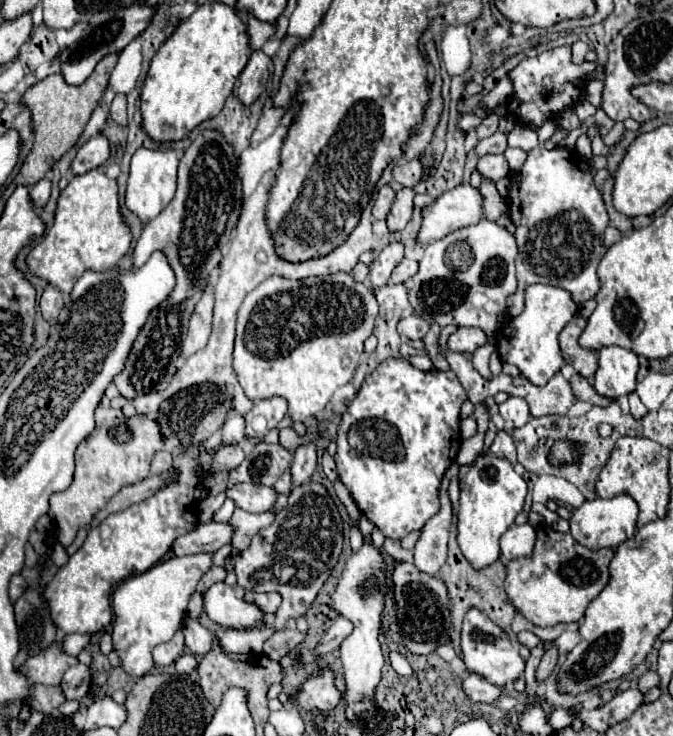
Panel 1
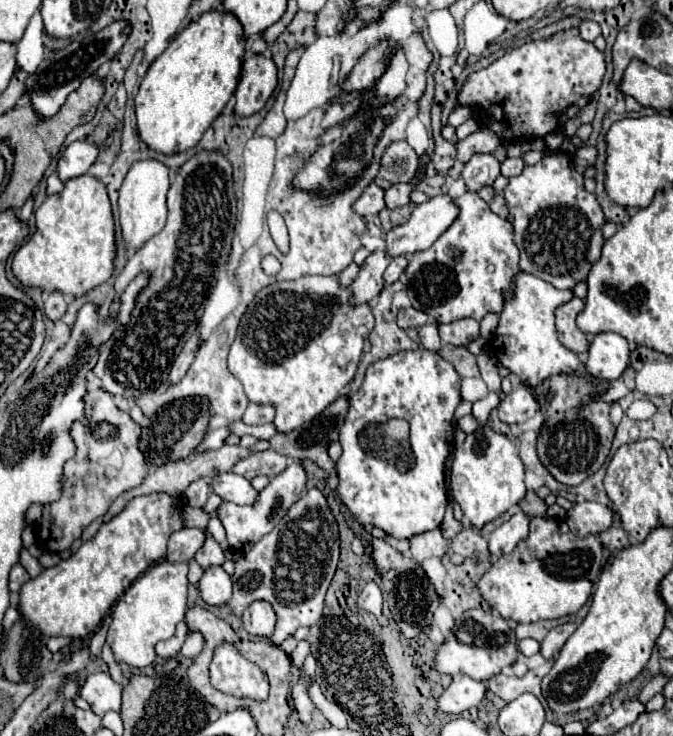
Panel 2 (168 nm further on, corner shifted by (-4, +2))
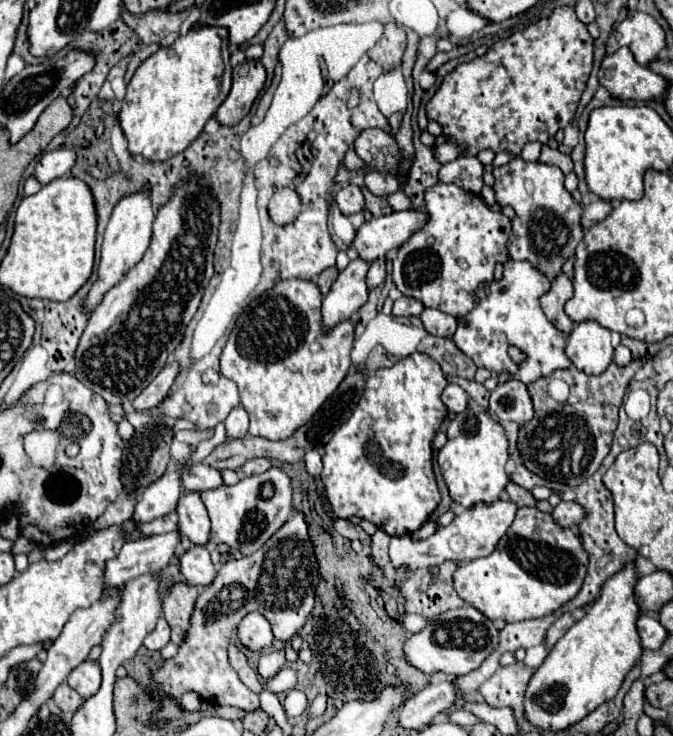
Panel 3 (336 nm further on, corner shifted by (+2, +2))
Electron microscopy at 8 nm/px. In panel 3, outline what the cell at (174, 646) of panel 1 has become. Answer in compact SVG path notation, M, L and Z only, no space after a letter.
M159 618L155 630L145 638L145 646L147 646L151 652L161 650L161 648L169 642L169 632L171 632L171 630L169 630L167 620L165 620L165 618Z

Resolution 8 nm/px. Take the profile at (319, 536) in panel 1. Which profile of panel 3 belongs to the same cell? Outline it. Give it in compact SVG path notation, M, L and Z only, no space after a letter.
M293 512L287 524L283 524L283 528L279 528L279 532L275 532L259 552L239 560L229 560L221 566L215 580L201 590L195 602L189 630L185 640L179 644L177 656L165 660L155 670L151 668L151 680L171 698L179 698L183 692L191 690L211 704L237 706L247 712L257 710L259 696L239 680L227 660L231 634L245 614L261 612L269 620L275 638L287 642L311 614L317 584L319 564L313 554L307 524L303 514Z

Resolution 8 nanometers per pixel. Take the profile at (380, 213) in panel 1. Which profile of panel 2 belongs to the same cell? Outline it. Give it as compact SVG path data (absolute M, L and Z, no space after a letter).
M369 184L363 196L353 204L353 210L361 216L375 216L385 208L385 190L377 184Z

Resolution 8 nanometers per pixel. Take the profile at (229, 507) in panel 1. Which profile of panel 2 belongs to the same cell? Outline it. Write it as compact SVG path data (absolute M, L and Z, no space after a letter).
M185 506L183 508L183 522L185 526L195 526L195 528L207 528L209 520L215 518L217 512L205 512L203 508L193 508L193 506Z

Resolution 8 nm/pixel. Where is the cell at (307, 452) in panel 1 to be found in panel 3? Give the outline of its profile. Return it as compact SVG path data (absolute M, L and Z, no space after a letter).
M269 468L263 474L247 476L233 486L219 486L203 490L203 502L211 518L211 542L227 544L231 550L251 556L257 552L287 520L291 514L291 480L281 468Z

